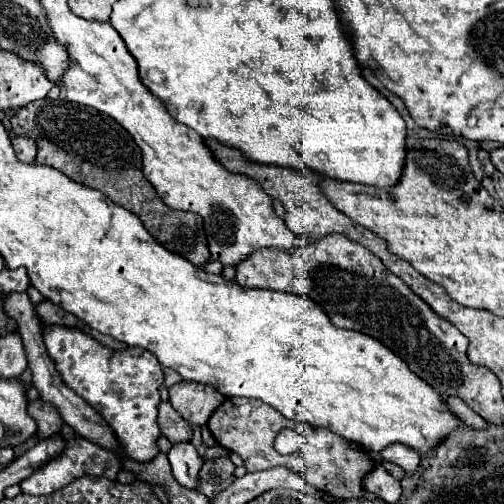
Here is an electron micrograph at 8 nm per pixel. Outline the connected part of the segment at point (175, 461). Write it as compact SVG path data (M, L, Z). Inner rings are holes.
M177 442L169 450L169 462L173 468L175 480L185 488L197 488L197 472L203 466L203 460L197 454L197 448L191 442Z

